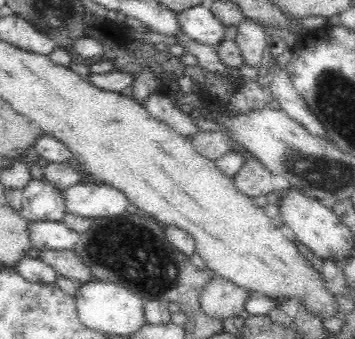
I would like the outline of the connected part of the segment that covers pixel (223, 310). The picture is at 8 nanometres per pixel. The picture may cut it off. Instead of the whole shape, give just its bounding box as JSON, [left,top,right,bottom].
[200,274,250,320]

